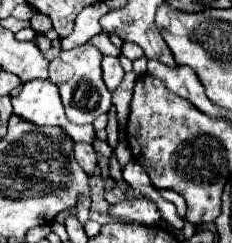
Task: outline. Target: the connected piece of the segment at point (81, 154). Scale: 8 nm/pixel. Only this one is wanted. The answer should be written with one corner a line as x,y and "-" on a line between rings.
74,141
74,159
80,163
80,167
90,175
96,169
96,153
90,143
76,143

